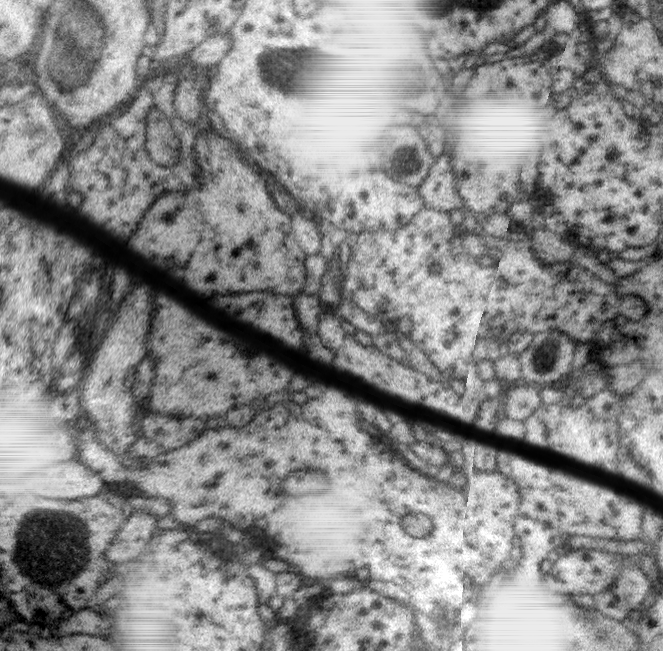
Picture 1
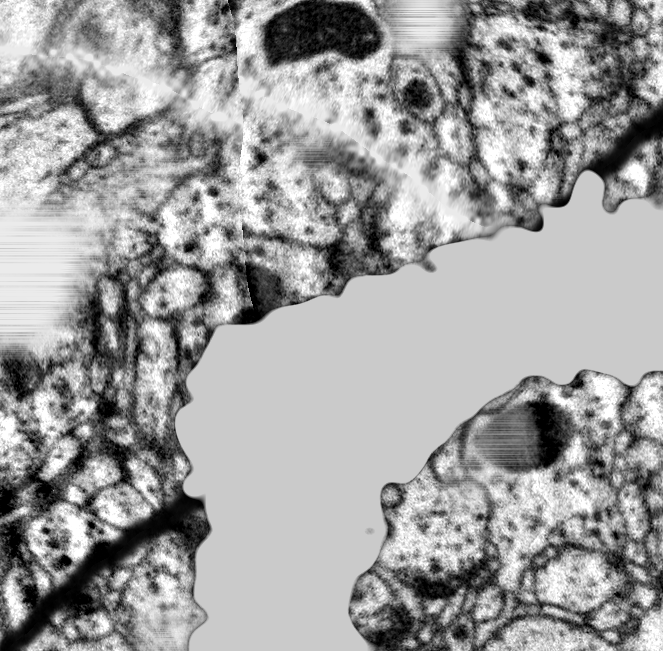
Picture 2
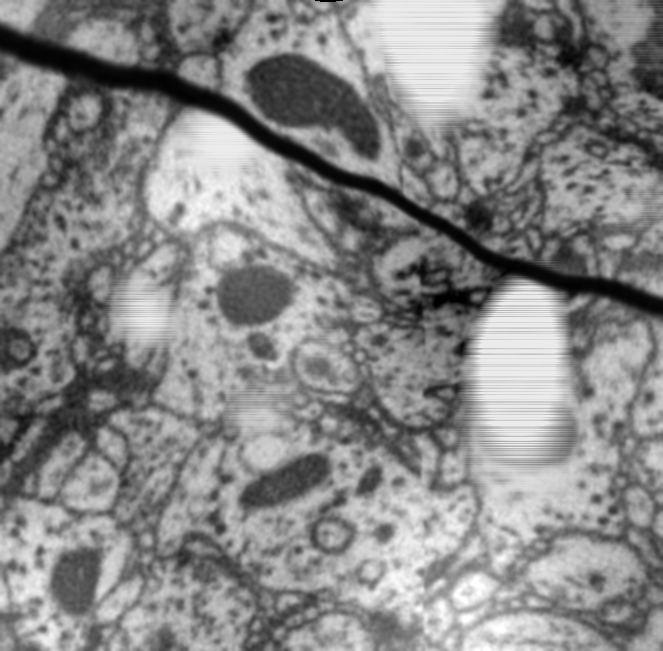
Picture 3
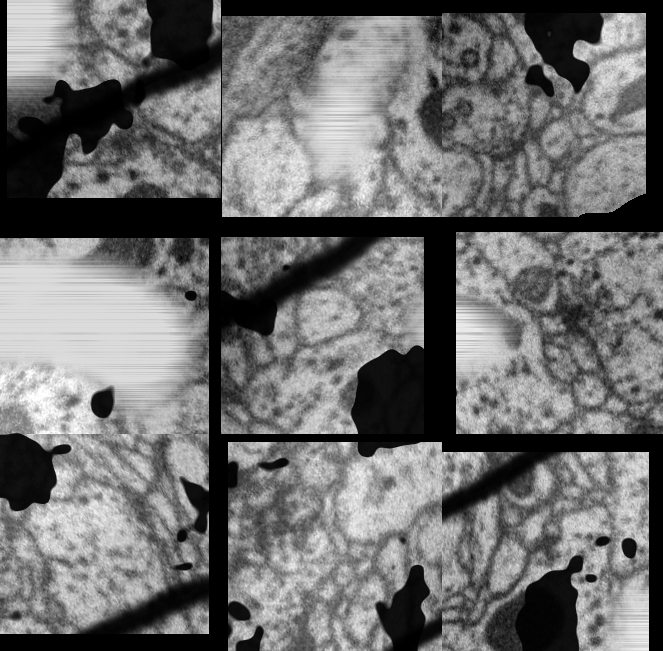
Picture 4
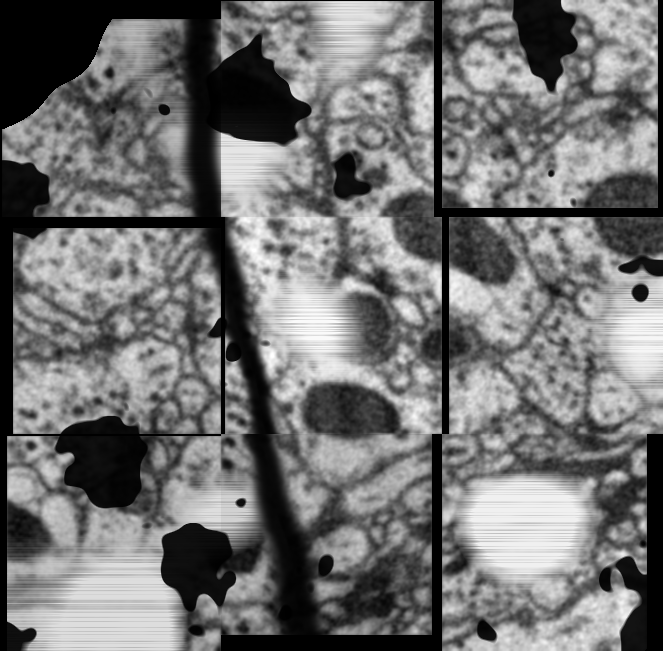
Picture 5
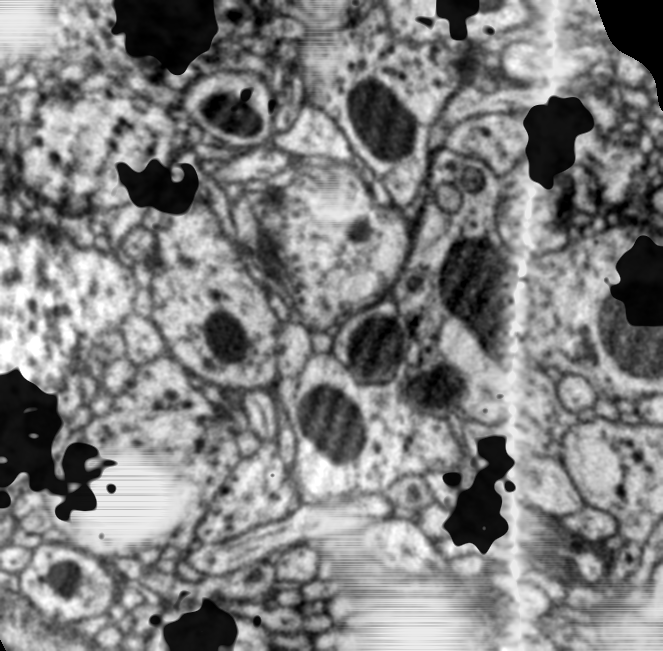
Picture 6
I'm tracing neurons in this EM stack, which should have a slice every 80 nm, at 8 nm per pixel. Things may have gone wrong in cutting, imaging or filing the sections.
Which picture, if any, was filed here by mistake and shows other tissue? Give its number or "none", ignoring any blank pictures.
none

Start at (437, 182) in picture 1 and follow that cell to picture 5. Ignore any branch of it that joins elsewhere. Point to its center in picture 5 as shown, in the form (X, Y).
(192, 394)

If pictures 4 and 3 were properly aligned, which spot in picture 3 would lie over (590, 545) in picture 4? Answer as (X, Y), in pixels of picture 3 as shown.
(620, 375)

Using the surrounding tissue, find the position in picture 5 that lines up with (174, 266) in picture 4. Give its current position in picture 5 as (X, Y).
(399, 181)

